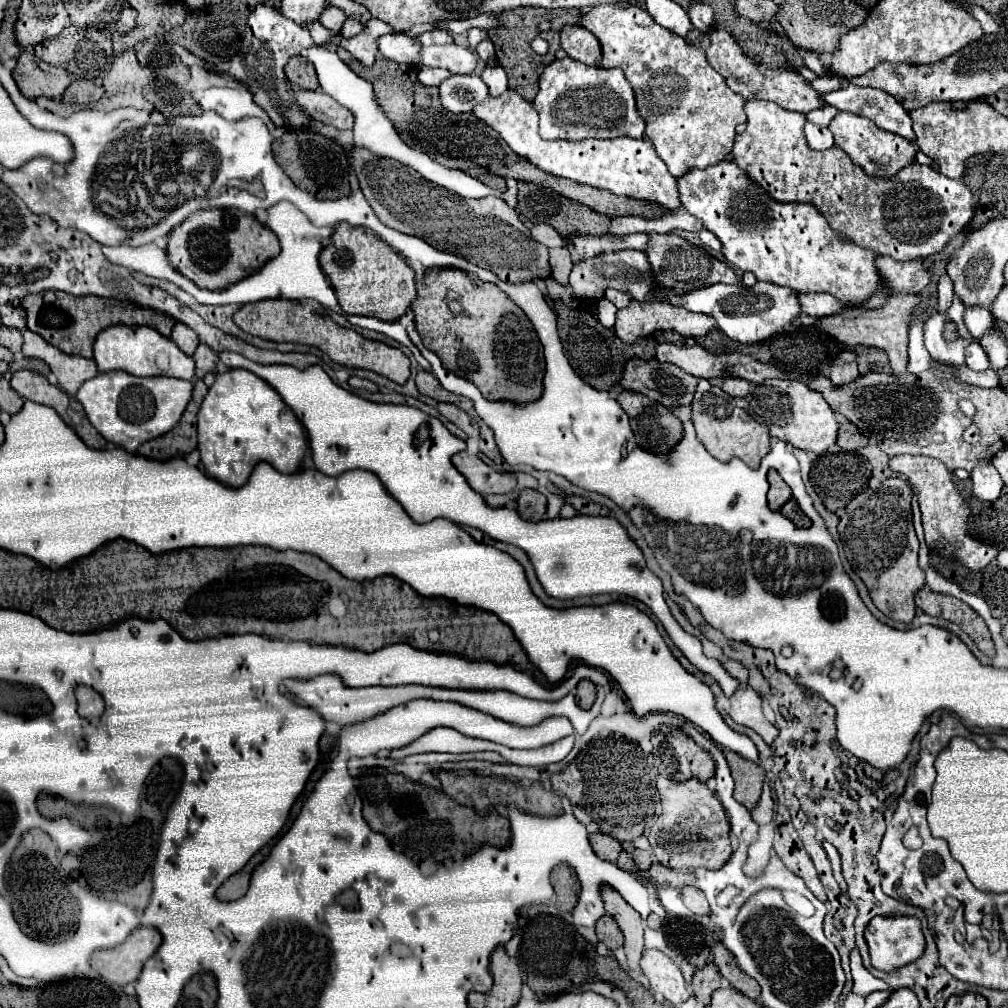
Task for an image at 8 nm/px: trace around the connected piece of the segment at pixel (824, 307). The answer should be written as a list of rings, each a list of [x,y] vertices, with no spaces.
[[[799,294],[799,302],[803,306],[803,312],[811,316],[831,316],[833,312],[849,308],[847,304],[837,298],[831,298],[829,294]]]

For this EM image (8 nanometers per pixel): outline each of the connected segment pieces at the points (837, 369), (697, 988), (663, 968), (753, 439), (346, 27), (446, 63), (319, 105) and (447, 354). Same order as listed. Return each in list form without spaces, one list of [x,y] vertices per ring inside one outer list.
[[[835,362],[831,366],[831,374],[829,374],[829,380],[835,388],[841,388],[841,386],[847,386],[851,382],[855,382],[859,378],[859,370],[857,370],[857,364],[851,362],[851,364],[845,364],[845,362]]]
[[[707,962],[703,968],[697,968],[693,974],[693,992],[697,1002],[707,1006],[711,1002],[711,994],[719,988],[719,970],[713,962]]]
[[[645,950],[641,958],[641,970],[649,980],[651,990],[659,992],[671,1004],[679,1004],[689,998],[689,990],[681,976],[681,970],[661,950]]]
[[[699,380],[691,410],[691,420],[695,424],[697,438],[715,458],[727,462],[729,458],[737,456],[749,468],[757,468],[761,458],[769,452],[769,430],[763,424],[755,422],[743,408],[739,408],[735,398],[721,392],[721,388],[709,384],[707,380]]]
[[[347,18],[347,22],[343,24],[343,30],[341,30],[341,36],[343,36],[343,38],[353,38],[353,36],[361,34],[365,28],[367,28],[367,26],[365,26],[365,24],[361,24],[359,20]]]
[[[447,44],[447,46],[429,46],[421,50],[419,64],[447,68],[453,74],[471,74],[475,70],[475,52],[469,48]]]
[[[293,90],[293,100],[303,112],[307,112],[307,116],[327,126],[339,130],[353,128],[353,114],[321,90]]]
[[[431,268],[421,280],[415,282],[417,298],[411,302],[415,312],[415,326],[423,344],[437,352],[443,366],[461,378],[473,382],[489,400],[531,402],[541,396],[541,380],[545,372],[543,346],[525,312],[509,300],[509,296],[491,282],[483,282],[473,274],[457,268]]]

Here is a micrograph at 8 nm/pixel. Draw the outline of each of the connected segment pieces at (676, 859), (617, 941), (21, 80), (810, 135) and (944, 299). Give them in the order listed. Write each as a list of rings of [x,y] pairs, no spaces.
[[[691,778],[687,782],[675,782],[667,794],[661,798],[661,828],[657,828],[657,836],[653,836],[653,852],[657,852],[657,862],[675,870],[693,872],[695,868],[717,870],[721,868],[733,848],[729,838],[731,826],[727,820],[727,812],[717,800],[717,794],[707,788],[707,784]]]
[[[605,914],[603,918],[599,918],[597,924],[595,924],[595,930],[597,930],[597,938],[609,950],[615,950],[615,948],[623,946],[623,934],[621,934],[621,928],[617,926],[617,922],[613,920],[613,916]]]
[[[23,50],[23,54],[19,56],[13,78],[21,94],[27,98],[49,96],[53,100],[59,100],[65,88],[71,84],[71,76],[69,72],[65,72],[65,68],[45,64],[43,60],[37,60],[29,50]]]
[[[811,122],[805,124],[805,138],[813,150],[827,150],[833,146],[833,134],[829,132],[829,128],[819,128]]]
[[[943,274],[937,284],[937,312],[945,312],[951,300],[953,300],[953,282],[947,274]]]

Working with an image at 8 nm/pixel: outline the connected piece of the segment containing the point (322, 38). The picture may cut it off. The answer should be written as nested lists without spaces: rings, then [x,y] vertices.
[[[315,22],[315,24],[307,26],[307,28],[309,28],[311,38],[313,38],[313,42],[315,42],[317,46],[325,46],[325,44],[329,44],[329,42],[331,42],[331,38],[339,36],[339,34],[335,34],[333,30],[327,30],[325,26],[321,26],[319,22]]]

